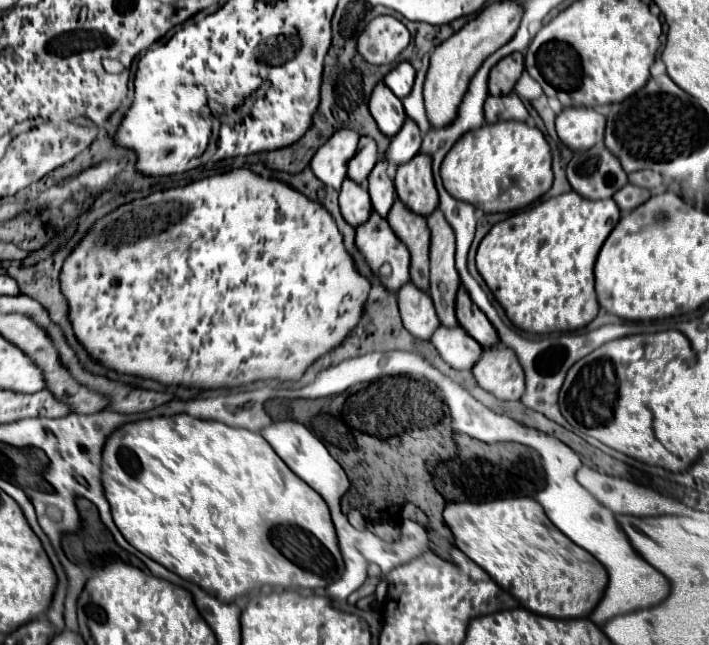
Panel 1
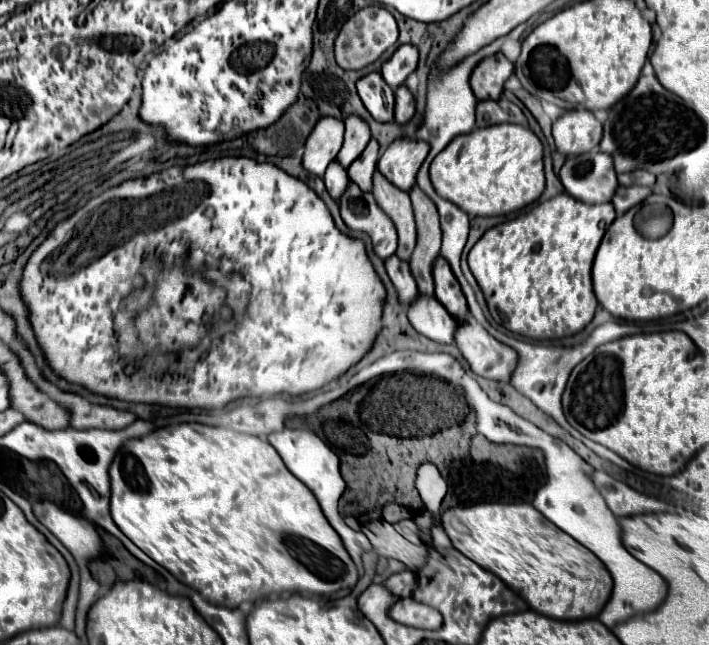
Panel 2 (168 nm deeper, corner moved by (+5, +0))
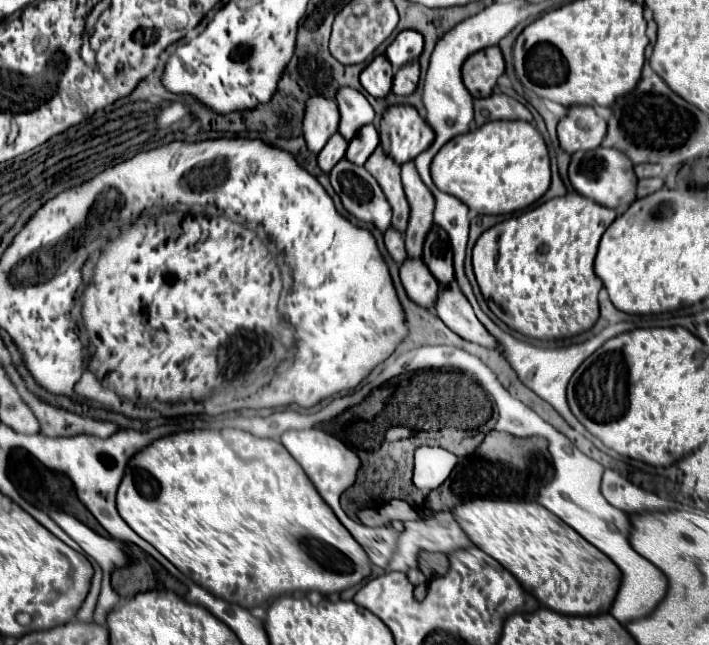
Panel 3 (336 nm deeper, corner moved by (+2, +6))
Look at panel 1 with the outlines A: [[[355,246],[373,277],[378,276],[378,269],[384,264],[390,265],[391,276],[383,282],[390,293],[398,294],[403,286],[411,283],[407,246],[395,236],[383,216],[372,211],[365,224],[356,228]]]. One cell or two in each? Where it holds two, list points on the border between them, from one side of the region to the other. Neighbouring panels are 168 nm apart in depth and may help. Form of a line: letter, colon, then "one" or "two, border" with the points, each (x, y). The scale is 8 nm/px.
A: one

